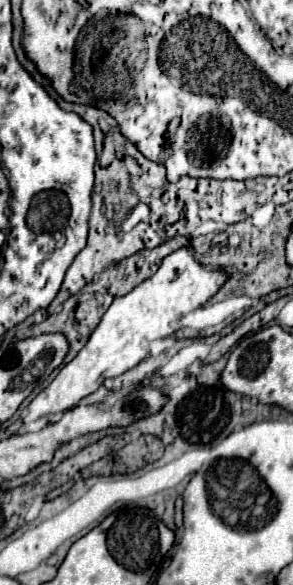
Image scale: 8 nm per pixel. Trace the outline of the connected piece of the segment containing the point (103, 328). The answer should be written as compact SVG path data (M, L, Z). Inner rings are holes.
M181 248L163 258L157 274L153 274L127 296L117 298L109 306L79 354L71 362L67 362L59 370L55 380L31 400L31 404L27 406L27 414L23 416L23 424L77 406L77 402L95 392L103 384L103 380L119 376L137 366L143 358L149 356L149 344L153 340L167 338L177 332L181 328L183 316L203 306L223 286L225 280L227 274L223 270L201 266L193 258L191 248Z

